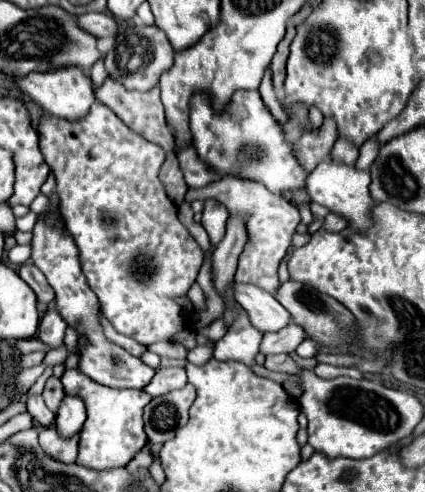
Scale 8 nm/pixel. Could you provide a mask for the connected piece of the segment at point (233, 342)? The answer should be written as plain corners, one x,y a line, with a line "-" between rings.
241,314
237,322
231,326
231,330
215,342
215,352
213,358
217,360
239,360
247,366
255,366
255,356
259,353
261,344
261,334
257,328
251,326
249,318

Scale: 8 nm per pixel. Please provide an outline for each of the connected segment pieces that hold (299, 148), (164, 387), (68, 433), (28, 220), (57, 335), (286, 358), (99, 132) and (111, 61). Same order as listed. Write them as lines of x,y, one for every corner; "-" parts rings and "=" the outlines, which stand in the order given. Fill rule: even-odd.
325,118
323,126
317,132
303,132
295,140
295,156
299,162
307,168
313,170
321,160
325,160
337,140
337,128
335,122
=
159,368
153,376
153,380
143,388
149,396
161,396
171,390
183,388
187,384
187,376
183,368
=
65,396
61,402
61,408
55,418
55,428
59,436
63,438
73,438
75,434
81,432
85,422
85,404
83,400
75,396
=
27,212
25,216
21,216
21,218
17,218
15,220
15,226
17,226
17,230
21,230
21,232
31,232
33,230
33,226
35,226
35,214
33,212
=
47,310
41,324
39,324
39,340
45,342
49,348
59,348
63,346
67,324
59,316
57,310
=
286,354
269,355
265,358
265,364
263,364
267,370
273,370
273,372
303,372
305,368
299,366
293,358
=
93,104
89,114
75,122
43,112
37,130
41,154
55,174
55,192
61,198
59,208
65,226
81,250
83,274
101,302
103,316
119,334
135,338
145,346
169,342
173,334
189,328
191,320
185,320
185,308
177,298
185,296
197,280
203,252
189,230
179,222
177,204
167,196
159,180
159,168
165,162
163,148
127,128
105,104
-
109,216
111,224
105,224
=
133,26
127,32
119,32
115,38
115,48
105,56
105,66
109,76
121,82
127,90
151,90
159,84
163,72
173,66
173,48
165,32
157,26

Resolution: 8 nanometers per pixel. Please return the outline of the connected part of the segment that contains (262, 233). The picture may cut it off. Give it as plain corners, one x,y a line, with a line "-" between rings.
223,176
219,182
209,184
207,188
189,188
185,195
185,202
191,203
194,200
204,200
207,198
217,198
221,204
229,208
231,216
245,216
247,218
247,232
249,232
249,242
245,244
241,256
239,256
239,266
237,266
237,282
241,284
257,284
263,290
275,294
279,288
279,278
277,278
277,266
281,258
285,256
291,236
295,234
297,224
301,222
299,210
295,204
275,196
263,184
255,180
243,180
237,176

